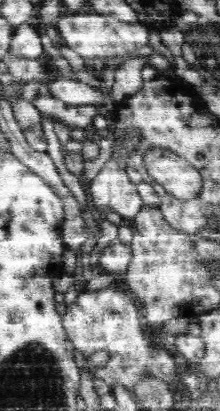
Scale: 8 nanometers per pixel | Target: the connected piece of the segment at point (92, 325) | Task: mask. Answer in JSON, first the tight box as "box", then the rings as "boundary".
{"box":[62,287,177,392],"boundary":[[[115,287],[97,291],[85,290],[79,293],[74,303],[67,305],[62,323],[68,334],[68,341],[85,358],[96,351],[109,353],[109,358],[100,367],[95,367],[92,375],[110,386],[119,383],[132,392],[133,386],[141,377],[149,373],[165,383],[177,379],[177,362],[173,360],[173,356],[165,348],[157,350],[153,344],[147,342],[145,332],[141,330],[135,296],[129,291]]]}

